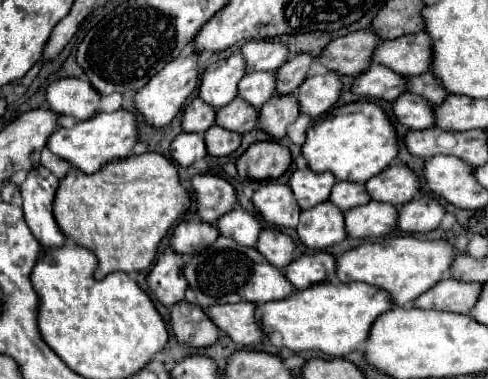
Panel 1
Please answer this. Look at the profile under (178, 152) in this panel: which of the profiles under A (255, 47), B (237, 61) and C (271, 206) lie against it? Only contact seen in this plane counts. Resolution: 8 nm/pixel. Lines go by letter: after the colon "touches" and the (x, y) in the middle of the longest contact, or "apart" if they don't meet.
A: apart
B: apart
C: apart

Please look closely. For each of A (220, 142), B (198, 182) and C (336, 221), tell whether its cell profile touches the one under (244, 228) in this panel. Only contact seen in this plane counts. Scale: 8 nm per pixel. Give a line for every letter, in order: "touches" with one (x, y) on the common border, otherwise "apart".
A: apart
B: touches (226, 213)
C: apart

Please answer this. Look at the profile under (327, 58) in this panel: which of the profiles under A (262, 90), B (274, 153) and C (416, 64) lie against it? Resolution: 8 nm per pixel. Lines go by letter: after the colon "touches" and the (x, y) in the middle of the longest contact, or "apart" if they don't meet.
A: apart
B: apart
C: touches (375, 51)

